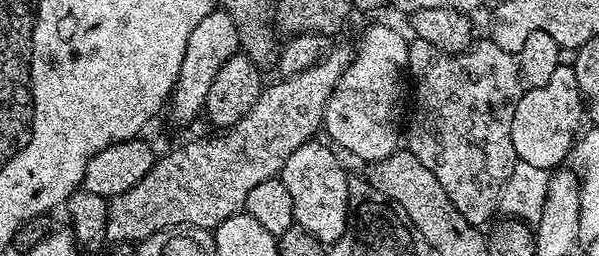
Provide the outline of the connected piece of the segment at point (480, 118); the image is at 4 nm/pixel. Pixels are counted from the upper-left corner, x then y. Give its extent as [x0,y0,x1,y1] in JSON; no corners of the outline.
[407,30,559,228]

